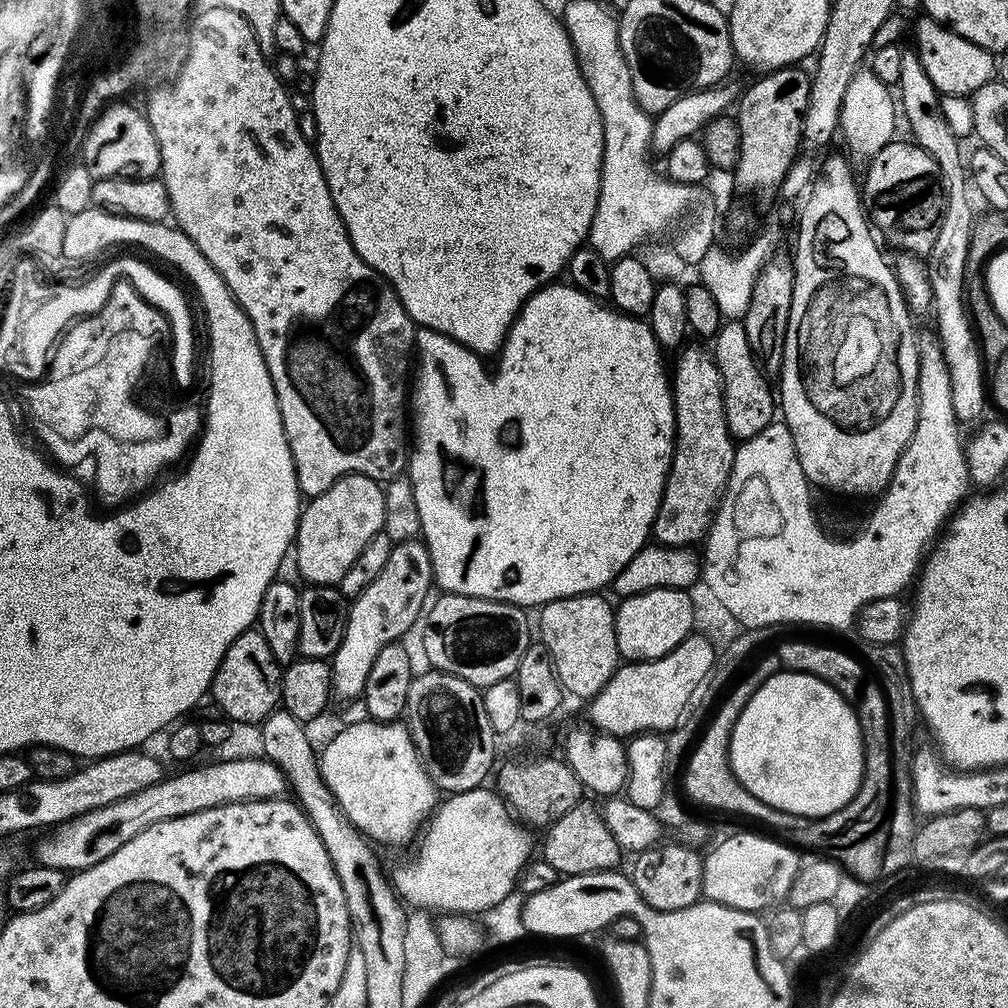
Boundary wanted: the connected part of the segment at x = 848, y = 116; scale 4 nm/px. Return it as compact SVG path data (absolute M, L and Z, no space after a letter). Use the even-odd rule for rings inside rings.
M861 68L855 72L846 88L843 106L840 107L839 131L846 140L849 159L853 165L867 164L877 156L882 147L893 143L896 130L896 116L898 120L898 106L895 97L890 94L891 87L882 84L871 68Z

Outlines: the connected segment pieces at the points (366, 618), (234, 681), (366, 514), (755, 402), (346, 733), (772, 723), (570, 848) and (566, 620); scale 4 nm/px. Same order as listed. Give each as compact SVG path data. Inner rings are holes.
M423 539L393 543L382 574L347 605L342 642L330 657L332 691L337 697L352 700L363 693L370 666L374 666L374 658L378 658L382 646L397 643L403 632L411 630L412 623L421 619L433 592L432 559Z
M250 627L226 650L222 662L212 679L211 699L222 708L229 721L259 725L272 712L281 707L280 677L282 666L274 658L266 638L255 627Z
M343 476L341 480L336 480L322 494L311 497L303 505L300 514L300 525L296 527L296 539L294 541L294 556L296 552L296 568L300 571L300 576L304 582L308 584L326 584L329 586L339 585L340 579L346 574L346 570L350 570L350 566L354 563L354 558L358 558L358 554L362 554L362 550L366 547L366 542L370 542L370 538L374 538L374 534L378 534L384 527L384 489L373 477L370 476Z
M728 320L721 323L720 329L716 331L714 337L714 355L716 357L716 365L724 379L724 405L726 406L726 426L730 426L730 434L732 439L741 442L754 437L756 434L766 429L766 426L774 421L774 417L778 412L778 400L774 395L774 388L770 385L769 377L764 375L763 368L757 360L752 347L750 346L750 338L746 338L746 330L740 320Z
M363 718L357 724L348 724L319 753L320 773L332 791L340 809L355 828L360 829L369 841L380 844L408 844L417 839L426 821L438 807L438 789L424 768L420 755L407 727L400 722L381 722Z
M777 674L764 681L763 686L750 698L750 702L746 702L742 714L737 718L730 738L732 772L738 778L738 782L742 782L742 786L746 790L750 790L750 794L754 794L754 798L766 802L771 808L778 809L779 812L789 812L798 818L829 816L834 814L834 810L842 810L842 806L846 806L846 802L850 802L850 798L854 798L864 777L864 743L855 707L841 696L837 688L831 688L825 680L820 680L817 676L801 675L799 677L800 684L784 684L782 677L783 675Z
M581 802L574 810L562 814L553 824L548 825L544 836L544 852L542 859L550 862L561 877L606 872L617 867L622 856L622 849L614 840L614 835L607 829L601 816L601 809L589 802Z
M600 594L571 596L551 600L539 609L539 643L546 646L560 685L569 697L591 698L598 695L611 682L622 660L614 634L616 614L613 605L608 605L602 597Z

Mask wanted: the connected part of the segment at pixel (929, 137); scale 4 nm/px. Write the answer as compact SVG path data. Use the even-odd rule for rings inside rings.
M908 48L902 50L901 77L896 85L900 110L908 122L911 139L925 149L939 164L940 177L945 191L945 210L942 216L936 242L927 254L926 263L932 292L932 314L936 316L938 345L947 364L957 423L966 432L973 432L983 427L985 402L988 394L982 378L984 360L981 356L979 342L975 335L973 323L965 304L966 278L965 262L976 219L968 198L968 172L960 154L959 139L945 122L940 112L940 94L934 87L932 79L926 74L921 55Z

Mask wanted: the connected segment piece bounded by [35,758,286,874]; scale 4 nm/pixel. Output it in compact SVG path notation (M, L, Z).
M267 758L259 759L220 760L205 768L185 767L188 769L177 776L165 775L164 779L154 782L154 786L146 786L146 790L130 794L130 798L110 802L110 806L102 806L98 810L90 810L41 835L44 837L36 844L35 859L41 865L57 868L65 874L81 872L110 858L114 850L126 846L130 838L142 834L142 830L146 830L146 826L154 826L154 822L166 822L170 818L194 814L219 804L233 804L238 800L271 800L279 797L283 793L280 791L286 788L280 769Z

